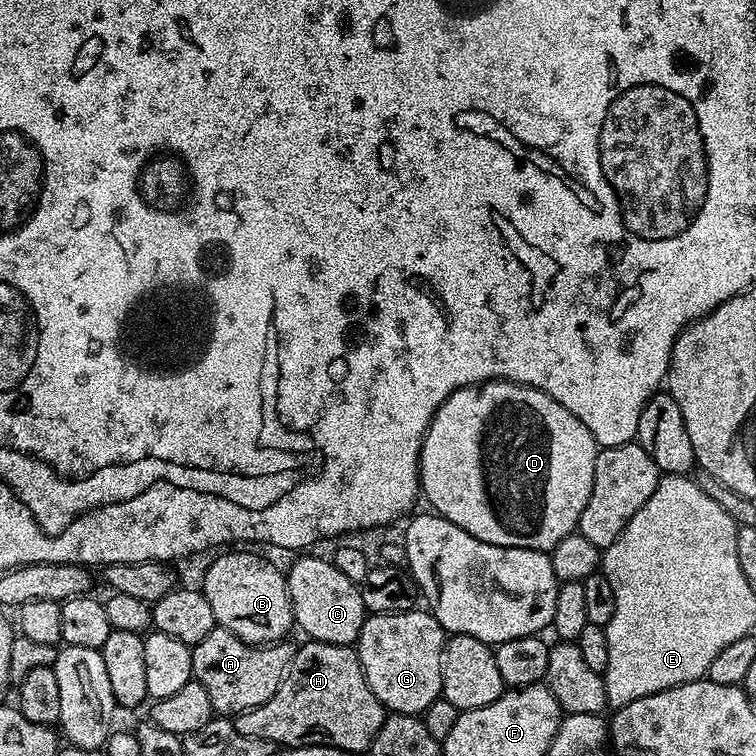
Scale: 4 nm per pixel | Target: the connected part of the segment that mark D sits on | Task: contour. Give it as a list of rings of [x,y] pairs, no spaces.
[[[485,380],[482,384],[467,384],[465,388],[456,388],[448,395],[442,403],[436,407],[436,412],[432,416],[424,441],[420,447],[420,491],[423,499],[428,499],[428,504],[433,513],[443,516],[445,520],[454,522],[466,534],[478,538],[482,542],[490,542],[494,546],[503,548],[533,548],[539,552],[548,552],[562,538],[573,535],[577,531],[582,510],[586,510],[586,502],[590,502],[590,490],[594,486],[594,462],[598,445],[595,438],[550,394],[546,394],[537,388],[531,388],[525,384],[515,384],[509,380]]]

